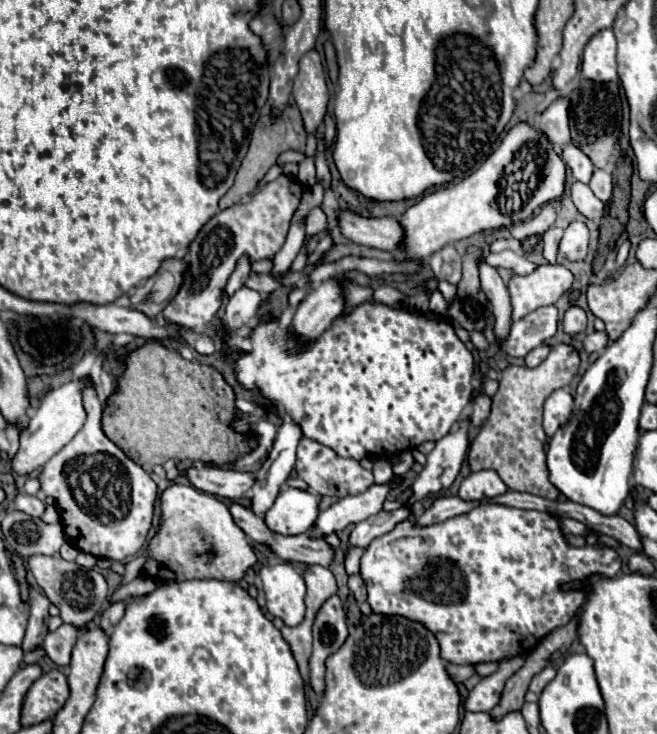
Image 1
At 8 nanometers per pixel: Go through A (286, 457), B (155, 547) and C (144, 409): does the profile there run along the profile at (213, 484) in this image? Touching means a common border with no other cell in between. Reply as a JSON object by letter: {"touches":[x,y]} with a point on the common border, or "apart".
{"A":{"touches":[252,485]},"B":{"touches":[203,491]},"C":{"touches":[215,465]}}

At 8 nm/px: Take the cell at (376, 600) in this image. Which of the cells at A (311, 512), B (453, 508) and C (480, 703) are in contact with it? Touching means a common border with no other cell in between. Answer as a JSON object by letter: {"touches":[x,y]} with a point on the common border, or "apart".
{"A":"apart","B":{"touches":[446,519]},"C":{"touches":[511,657]}}

